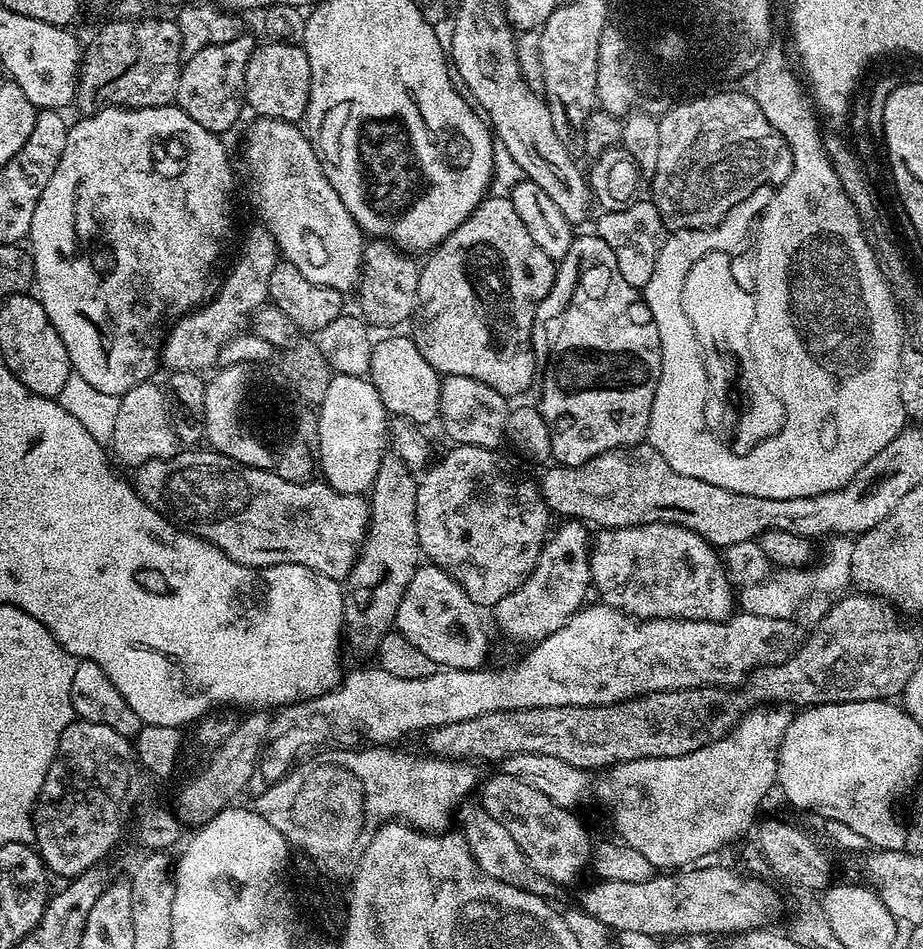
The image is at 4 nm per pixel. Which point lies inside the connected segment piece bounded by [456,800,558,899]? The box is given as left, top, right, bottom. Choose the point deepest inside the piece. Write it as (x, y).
(496, 853)

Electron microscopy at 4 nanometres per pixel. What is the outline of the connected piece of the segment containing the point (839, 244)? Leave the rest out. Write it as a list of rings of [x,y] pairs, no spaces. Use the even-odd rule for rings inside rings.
[[[807,95],[800,100],[800,126],[796,126],[794,145],[795,173],[780,196],[774,194],[772,208],[764,208],[764,216],[756,216],[760,199],[752,199],[752,204],[744,204],[740,212],[733,212],[728,217],[732,223],[730,226],[720,221],[715,228],[687,228],[672,232],[660,248],[650,282],[646,282],[642,289],[644,301],[654,318],[654,326],[658,326],[660,339],[660,373],[650,410],[647,443],[658,450],[658,454],[662,454],[662,458],[678,470],[678,474],[702,478],[702,482],[710,482],[710,486],[722,486],[722,490],[758,498],[824,496],[837,492],[906,427],[900,385],[906,339],[904,317],[898,311],[896,299],[892,297],[890,286],[868,245],[868,237],[860,225],[858,214],[850,198],[846,198],[846,190],[842,190],[842,182],[838,180],[828,153],[824,151],[824,136],[816,125],[816,116],[812,113],[812,104]]]

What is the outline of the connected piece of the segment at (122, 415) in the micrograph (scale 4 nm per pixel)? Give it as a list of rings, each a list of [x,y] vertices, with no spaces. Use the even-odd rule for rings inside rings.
[[[145,382],[134,386],[125,396],[120,397],[118,418],[114,421],[114,438],[110,448],[124,464],[139,466],[151,460],[170,459],[178,452],[176,431],[163,387],[158,383]]]

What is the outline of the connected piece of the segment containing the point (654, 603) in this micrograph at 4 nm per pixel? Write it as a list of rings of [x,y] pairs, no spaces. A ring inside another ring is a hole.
[[[671,522],[600,530],[590,548],[592,584],[598,594],[606,594],[603,603],[622,606],[622,612],[636,620],[716,620],[716,612],[708,610],[708,600],[710,590],[718,588],[722,570],[710,554],[711,548],[713,545],[698,533]],[[652,556],[658,562],[660,576],[634,578],[640,572],[648,574]]]

